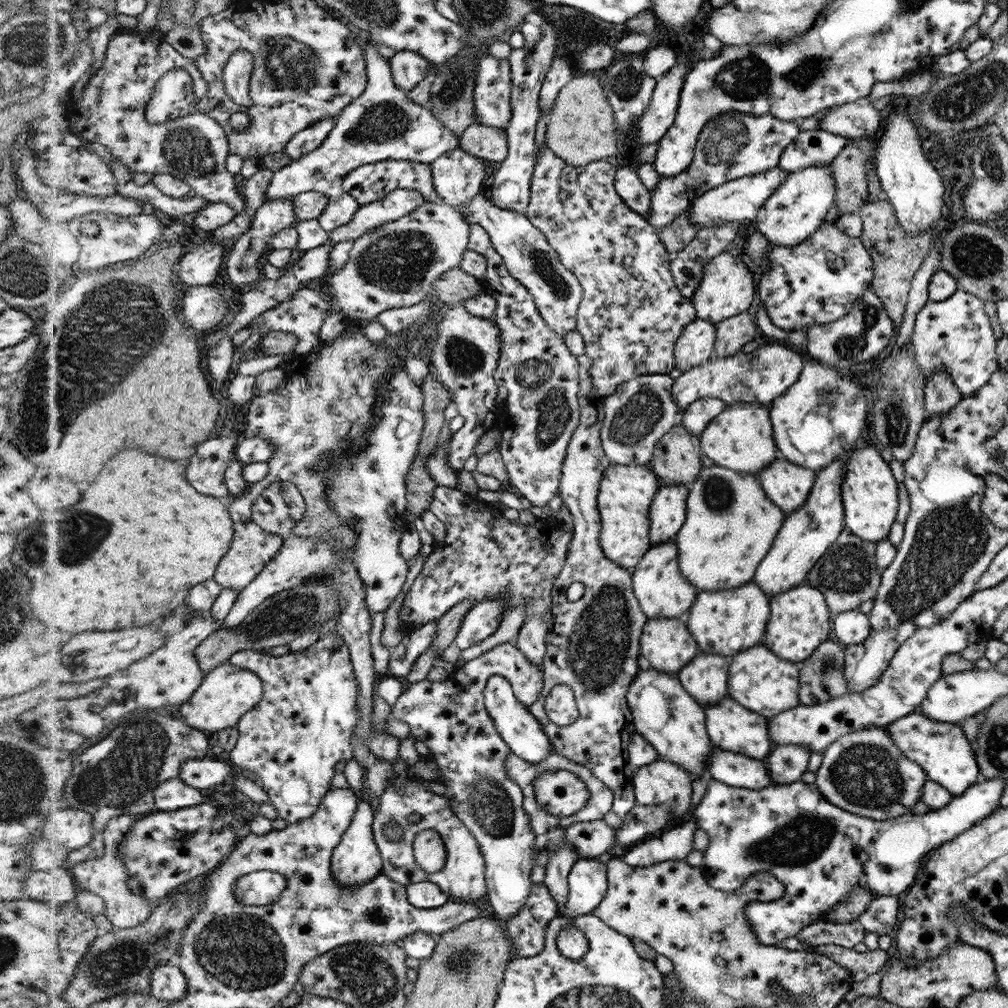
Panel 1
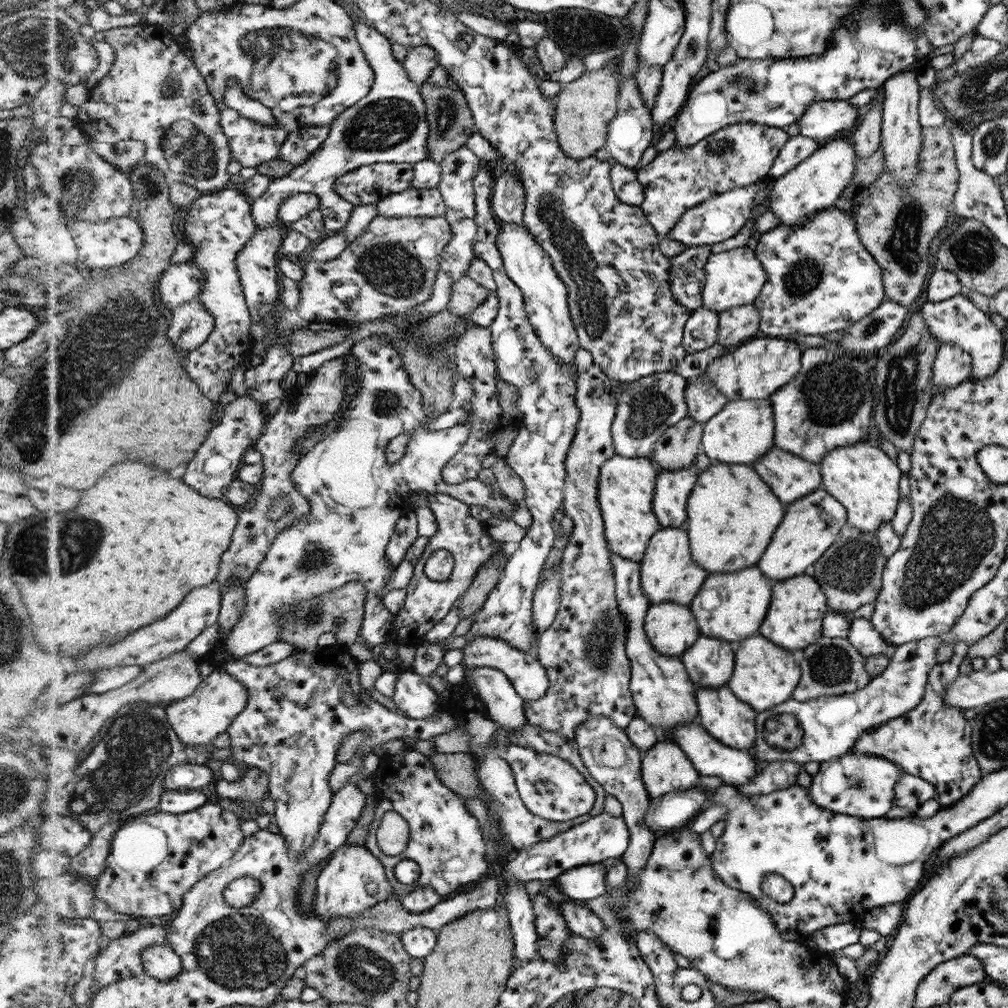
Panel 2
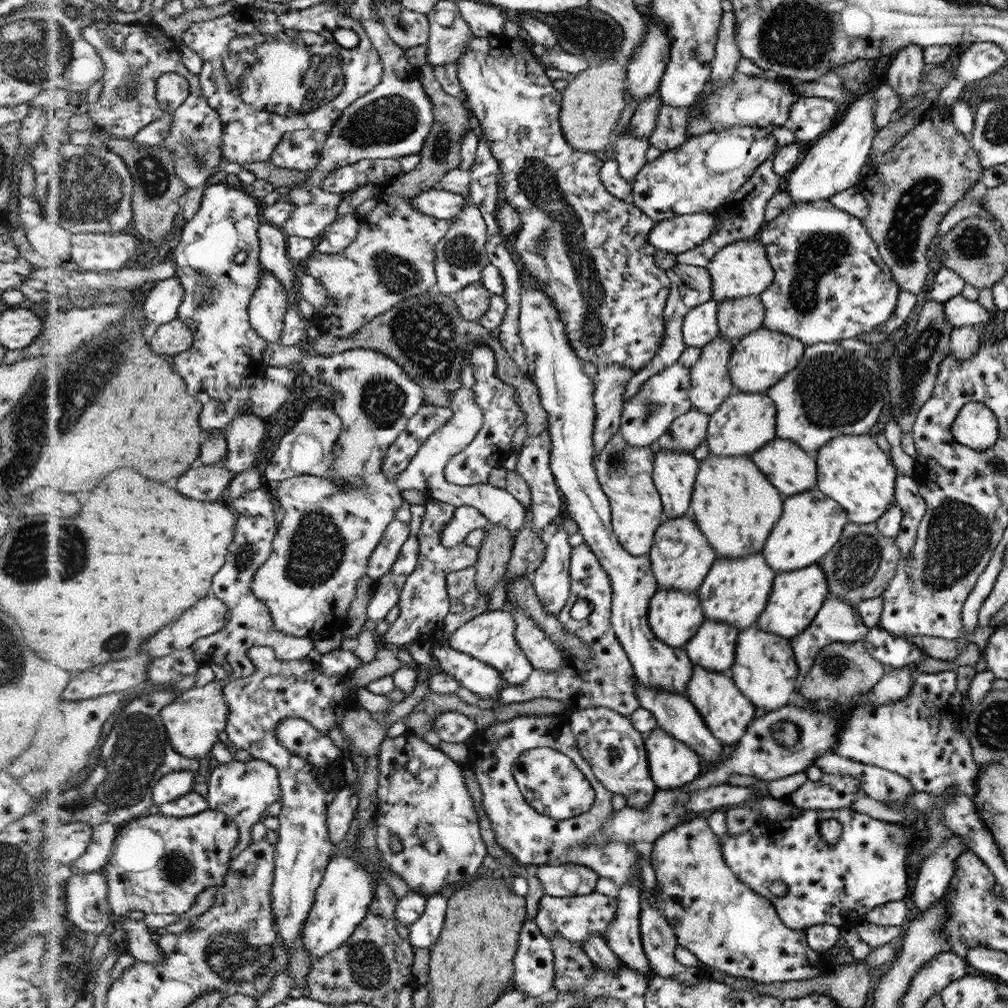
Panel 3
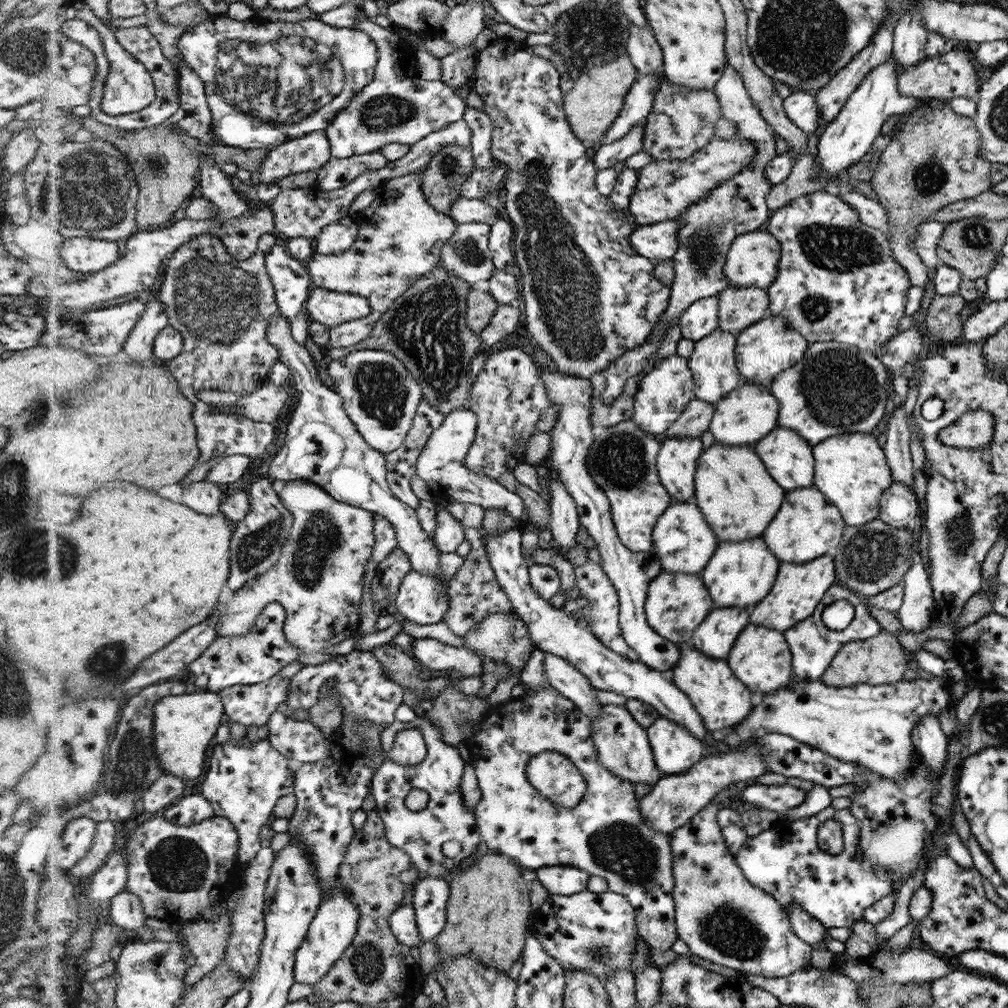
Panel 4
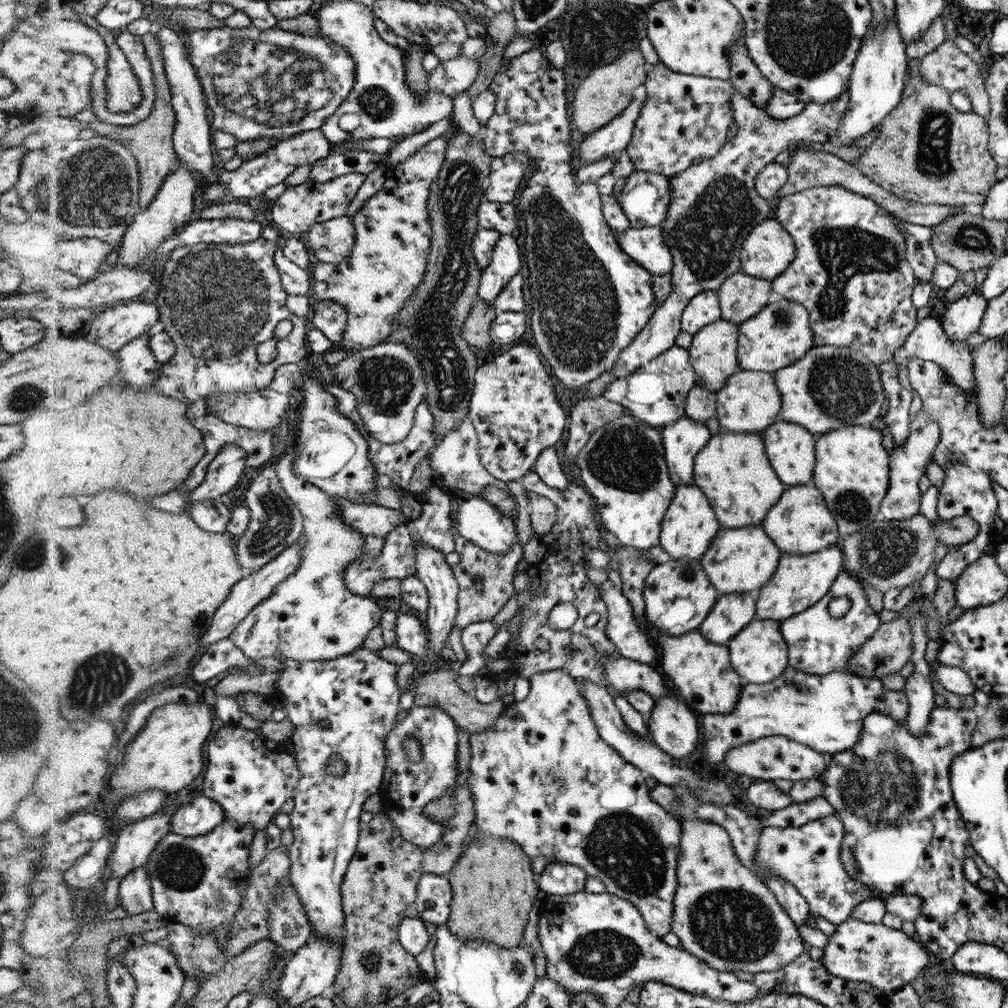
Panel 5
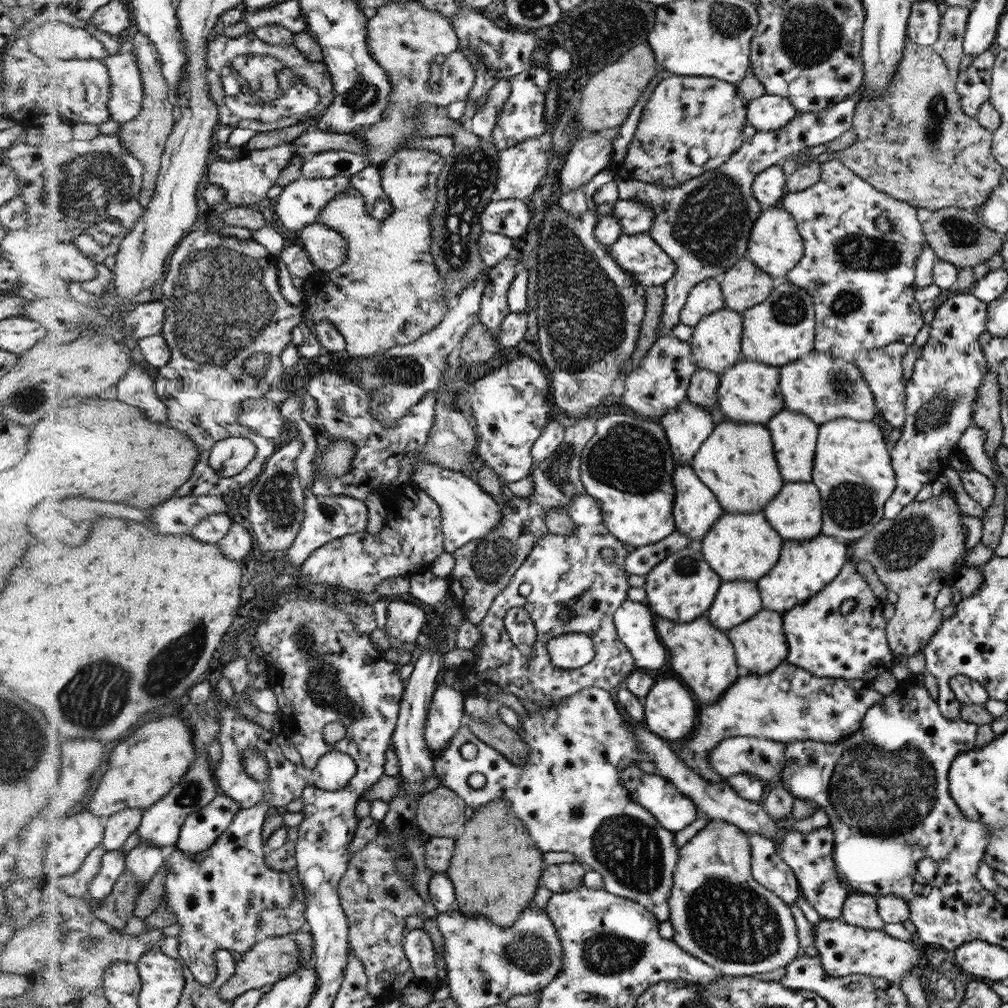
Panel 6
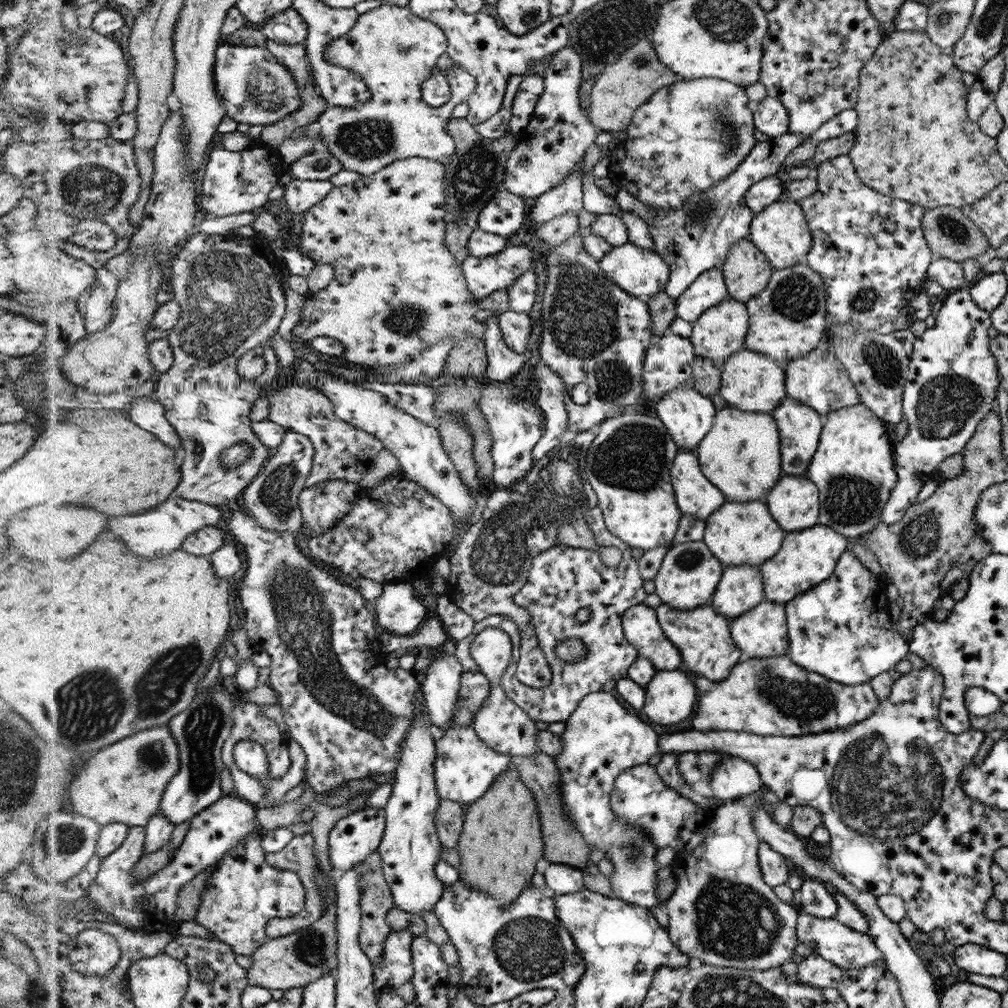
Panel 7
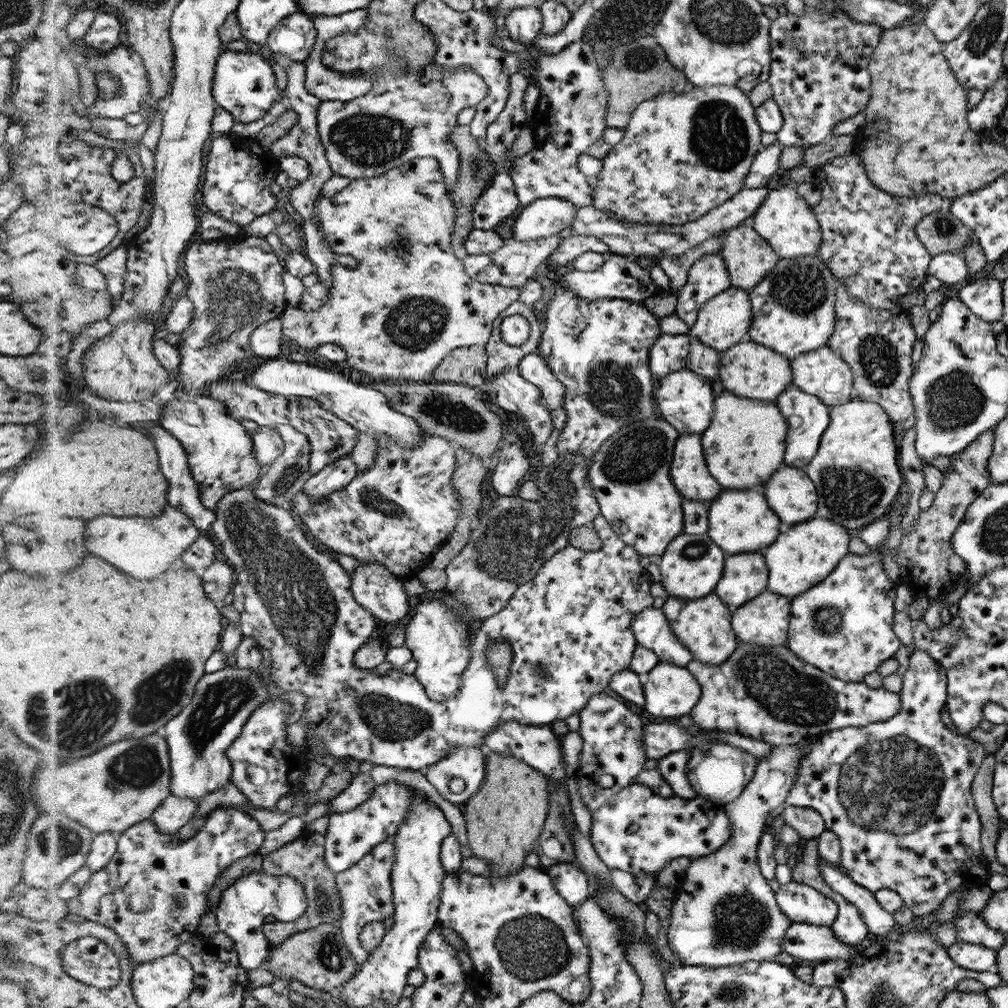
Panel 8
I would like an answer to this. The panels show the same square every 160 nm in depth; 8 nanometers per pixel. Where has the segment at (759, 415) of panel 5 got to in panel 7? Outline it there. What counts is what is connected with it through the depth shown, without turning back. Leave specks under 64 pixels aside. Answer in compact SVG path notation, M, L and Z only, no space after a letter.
M743 348L720 365L721 386L718 393L730 408L772 414L782 404L782 398L787 392L787 378L784 378L784 370L774 362L774 359Z

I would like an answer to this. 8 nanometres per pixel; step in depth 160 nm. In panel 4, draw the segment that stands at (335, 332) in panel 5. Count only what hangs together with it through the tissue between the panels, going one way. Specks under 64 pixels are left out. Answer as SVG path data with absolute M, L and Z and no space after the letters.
M312 288L307 296L305 313L328 328L364 318L369 312L367 300L356 295Z

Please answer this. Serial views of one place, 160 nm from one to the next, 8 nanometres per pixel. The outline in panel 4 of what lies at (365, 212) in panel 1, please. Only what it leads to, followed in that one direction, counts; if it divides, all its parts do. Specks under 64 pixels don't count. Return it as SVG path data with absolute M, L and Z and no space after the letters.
M460 197L451 208L450 218L456 223L484 222L492 225L498 218L498 206L482 199Z

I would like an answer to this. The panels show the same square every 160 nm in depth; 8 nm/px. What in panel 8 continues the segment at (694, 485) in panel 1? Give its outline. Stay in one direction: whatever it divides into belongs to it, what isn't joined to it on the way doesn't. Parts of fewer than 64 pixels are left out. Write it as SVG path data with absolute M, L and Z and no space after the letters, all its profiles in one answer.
M724 391L715 398L711 427L703 433L703 451L724 489L744 490L764 484L784 461L788 426L778 405L768 400L740 398Z

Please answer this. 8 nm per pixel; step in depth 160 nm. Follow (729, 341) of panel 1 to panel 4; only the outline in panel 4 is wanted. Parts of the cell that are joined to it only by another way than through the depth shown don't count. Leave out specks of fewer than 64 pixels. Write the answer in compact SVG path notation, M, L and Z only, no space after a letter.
M727 285L719 292L719 328L740 334L748 326L760 321L768 310L766 289Z

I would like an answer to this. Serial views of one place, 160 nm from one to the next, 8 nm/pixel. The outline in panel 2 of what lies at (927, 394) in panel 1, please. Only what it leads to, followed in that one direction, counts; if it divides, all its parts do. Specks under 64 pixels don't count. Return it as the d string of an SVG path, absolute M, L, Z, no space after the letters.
M952 343L939 346L936 360L932 365L930 386L933 392L944 392L962 384L971 376L972 357L965 350Z

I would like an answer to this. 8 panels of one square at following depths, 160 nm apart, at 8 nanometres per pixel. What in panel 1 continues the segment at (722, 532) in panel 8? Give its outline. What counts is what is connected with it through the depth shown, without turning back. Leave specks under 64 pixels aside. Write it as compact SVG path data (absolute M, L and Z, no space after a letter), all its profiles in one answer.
M750 582L748 586L740 586L740 590L700 591L695 604L685 615L688 630L699 643L700 651L732 658L758 644L767 632L768 616L771 616L771 606L762 590L758 584Z

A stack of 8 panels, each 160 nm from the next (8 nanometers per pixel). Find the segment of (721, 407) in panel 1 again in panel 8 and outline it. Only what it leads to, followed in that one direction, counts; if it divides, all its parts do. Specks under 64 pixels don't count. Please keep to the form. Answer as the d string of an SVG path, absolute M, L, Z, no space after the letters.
M730 286L728 290L711 298L699 310L698 318L695 324L690 327L689 334L722 354L731 346L738 345L740 341L747 339L753 318L754 311L752 311L749 292Z

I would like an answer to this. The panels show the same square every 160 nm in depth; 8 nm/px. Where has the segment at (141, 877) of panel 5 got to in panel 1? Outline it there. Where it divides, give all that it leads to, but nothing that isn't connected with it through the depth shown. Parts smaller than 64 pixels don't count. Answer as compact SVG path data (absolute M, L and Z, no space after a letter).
M178 961L164 963L152 975L153 994L166 1002L180 1002L189 992L189 977Z

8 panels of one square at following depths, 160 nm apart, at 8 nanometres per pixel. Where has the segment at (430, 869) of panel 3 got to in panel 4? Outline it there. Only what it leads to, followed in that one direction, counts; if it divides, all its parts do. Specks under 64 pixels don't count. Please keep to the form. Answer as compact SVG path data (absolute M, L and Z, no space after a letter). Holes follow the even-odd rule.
M424 714L418 715L410 722L393 722L381 732L381 748L385 751L392 749L398 734L408 729L418 729L423 734L427 746L426 758L414 766L404 766L403 763L386 759L372 777L371 793L377 804L375 810L383 817L391 845L408 853L414 870L418 870L417 883L426 878L442 878L448 870L452 870L464 858L468 858L468 854L476 854L481 831L479 824L476 824L474 810L467 806L462 793L462 778L467 764L460 757L460 751L456 746L442 740L440 727L433 725ZM414 788L429 794L428 806L424 810L412 812L404 804L408 792ZM448 840L460 842L461 853L466 856L458 855L458 860L446 860L446 856L442 854L442 844Z

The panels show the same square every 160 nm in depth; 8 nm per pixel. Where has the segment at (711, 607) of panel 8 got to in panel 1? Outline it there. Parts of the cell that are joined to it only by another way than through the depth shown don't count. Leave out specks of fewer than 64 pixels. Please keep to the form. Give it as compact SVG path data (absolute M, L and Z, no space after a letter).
M730 695L714 705L704 706L706 710L706 727L714 745L720 749L746 755L762 760L774 749L770 737L770 719L755 711L748 710L736 702Z

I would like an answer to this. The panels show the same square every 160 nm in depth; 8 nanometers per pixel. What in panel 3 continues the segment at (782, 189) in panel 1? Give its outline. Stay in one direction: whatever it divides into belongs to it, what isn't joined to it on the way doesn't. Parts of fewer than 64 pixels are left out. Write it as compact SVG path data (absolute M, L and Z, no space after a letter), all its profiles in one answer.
M868 91L844 106L836 125L824 136L809 144L804 160L786 176L785 188L792 197L792 203L807 203L819 199L829 199L858 184L860 168L869 160L874 132L878 126L874 122L876 99L874 92Z

